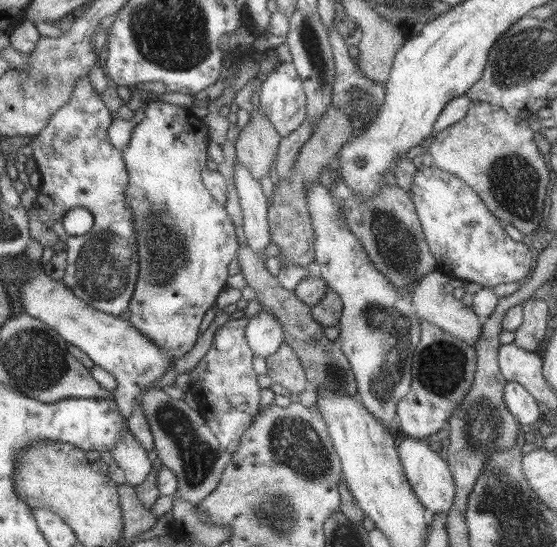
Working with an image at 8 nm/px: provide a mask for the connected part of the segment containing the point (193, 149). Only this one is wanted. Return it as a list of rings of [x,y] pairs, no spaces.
[[[159,100],[147,102],[142,108],[142,112],[143,118],[137,120],[137,124],[131,132],[127,148],[121,150],[121,160],[125,163],[125,170],[127,171],[127,186],[125,186],[123,199],[125,199],[125,203],[129,205],[129,211],[131,211],[131,221],[133,221],[131,225],[133,225],[133,231],[135,231],[135,253],[137,253],[137,280],[135,280],[133,294],[131,294],[131,300],[128,304],[128,321],[132,328],[138,330],[143,337],[151,340],[155,347],[160,348],[169,361],[176,361],[191,350],[198,338],[197,332],[199,332],[199,325],[205,310],[215,306],[217,294],[226,287],[225,280],[229,276],[227,264],[235,259],[235,250],[237,250],[240,243],[237,241],[235,228],[229,219],[229,215],[225,213],[224,206],[213,200],[201,180],[201,171],[206,168],[205,162],[207,162],[208,158],[206,148],[209,141],[206,127],[202,120],[195,117],[189,108]]]

